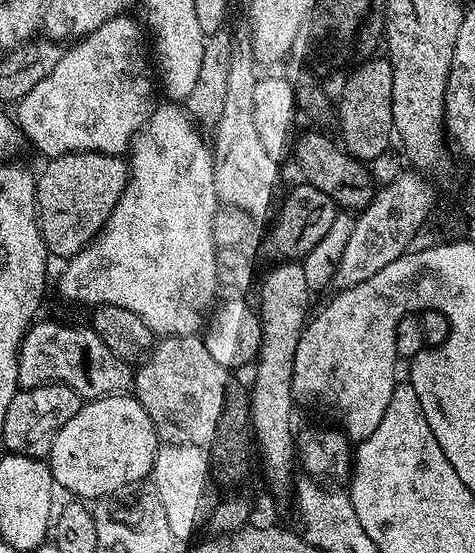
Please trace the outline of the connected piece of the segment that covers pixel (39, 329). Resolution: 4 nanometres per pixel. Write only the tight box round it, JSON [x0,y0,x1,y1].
[18,320,135,401]

